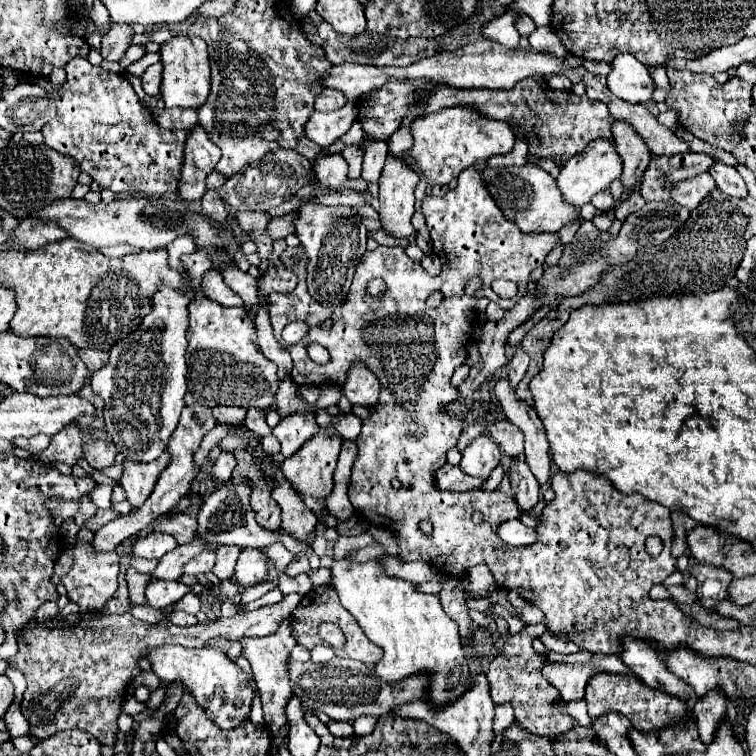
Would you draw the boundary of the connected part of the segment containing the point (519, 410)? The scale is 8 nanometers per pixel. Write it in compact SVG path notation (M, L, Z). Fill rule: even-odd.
M499 379L495 383L493 393L503 407L505 417L523 431L523 435L525 435L523 453L527 455L525 461L527 461L529 469L533 471L533 475L537 477L537 481L543 485L545 481L549 481L549 467L551 467L549 443L547 443L543 421L539 419L535 409L531 409L517 397L509 379Z

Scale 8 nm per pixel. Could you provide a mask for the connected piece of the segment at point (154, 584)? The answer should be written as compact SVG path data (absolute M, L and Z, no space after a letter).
M149 581L147 589L145 589L145 597L147 597L147 605L151 605L153 609L163 609L175 601L179 601L185 593L189 593L191 587L183 585L181 581Z

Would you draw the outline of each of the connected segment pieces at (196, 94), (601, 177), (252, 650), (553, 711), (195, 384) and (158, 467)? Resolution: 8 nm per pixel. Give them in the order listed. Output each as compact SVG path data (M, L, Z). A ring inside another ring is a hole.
M175 35L167 43L161 45L161 65L163 65L163 81L161 81L161 97L165 107L199 107L205 103L211 85L209 73L209 55L205 41L201 37Z
M595 139L589 143L581 153L573 155L561 169L557 181L557 187L563 193L563 199L575 207L581 207L591 201L591 197L603 189L609 187L611 181L621 177L621 155L617 155L617 147L613 139Z
M283 619L277 633L271 633L267 637L241 637L241 647L243 647L243 657L251 663L255 681L257 681L257 689L261 693L261 703L263 703L263 713L265 713L265 725L271 729L271 733L279 731L287 719L285 719L285 705L289 701L289 697L293 695L291 691L291 683L289 683L289 671L285 667L285 663L289 661L291 649L295 647L293 635L291 635L291 623L289 619Z
M539 623L539 625L527 625L521 633L517 635L511 635L507 641L505 641L504 648L505 653L497 655L493 661L491 661L491 671L487 673L487 679L489 679L489 687L491 687L491 697L497 705L501 703L511 703L513 709L515 709L515 721L519 725L527 725L525 729L535 733L535 735L551 735L551 737L557 737L565 731L569 731L575 721L559 711L555 705L557 701L561 699L559 691L551 687L551 683L541 675L541 669L545 665L545 659L535 653L531 641L535 637L535 633L543 633L545 625Z
M197 295L189 303L189 329L187 329L187 389L195 395L195 401L205 407L215 405L241 405L241 407L269 407L279 387L277 365L269 361L257 347L257 335L253 321L247 319L243 309L221 307L219 303Z
M167 449L159 459L153 463L133 463L131 459L125 459L123 463L123 475L121 475L121 485L127 493L127 499L133 507L139 507L149 493L153 491L161 471L169 465L169 453Z

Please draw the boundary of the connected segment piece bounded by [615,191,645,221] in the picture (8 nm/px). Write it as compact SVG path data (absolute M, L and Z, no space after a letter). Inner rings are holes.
M633 191L633 193L629 193L629 195L621 201L621 205L615 209L615 217L621 219L621 221L625 221L625 217L627 217L629 213L639 211L643 205L645 205L643 195L641 195L639 191Z

